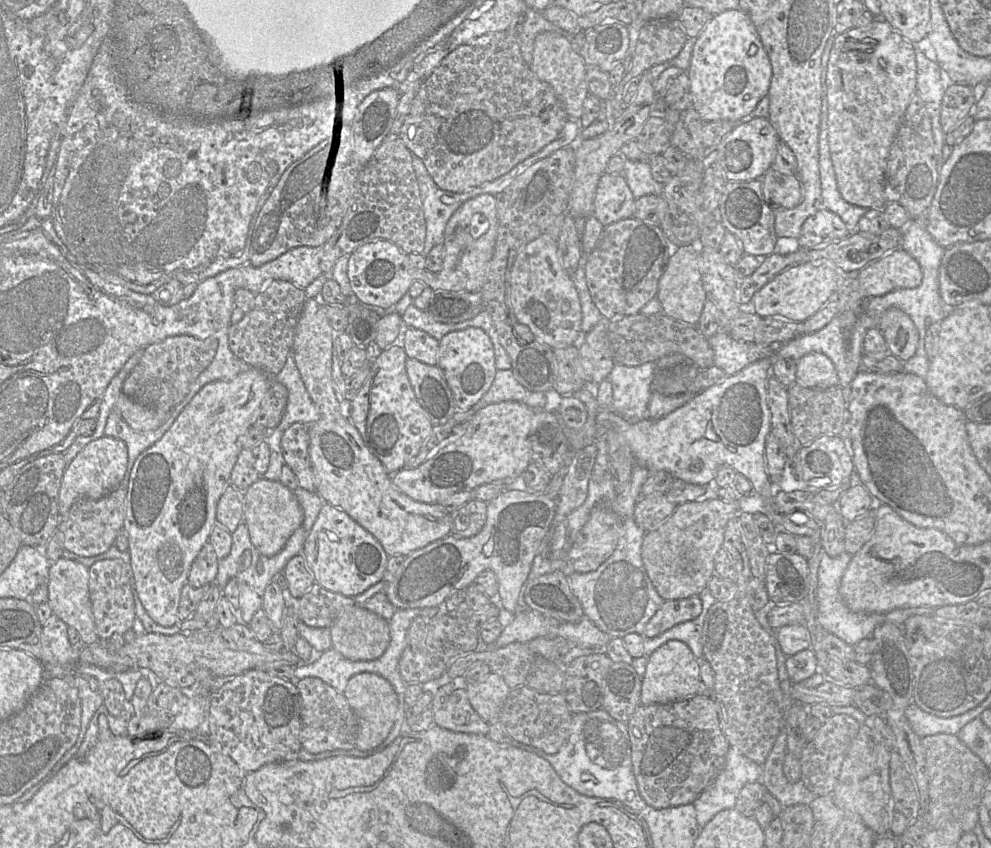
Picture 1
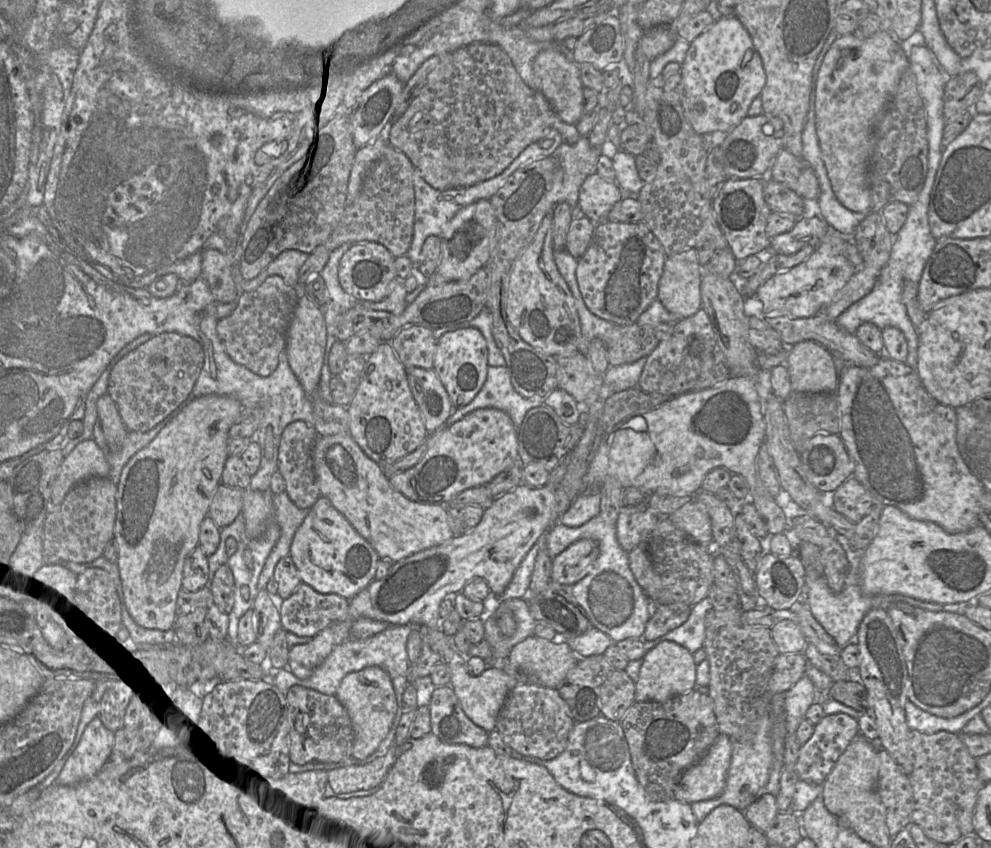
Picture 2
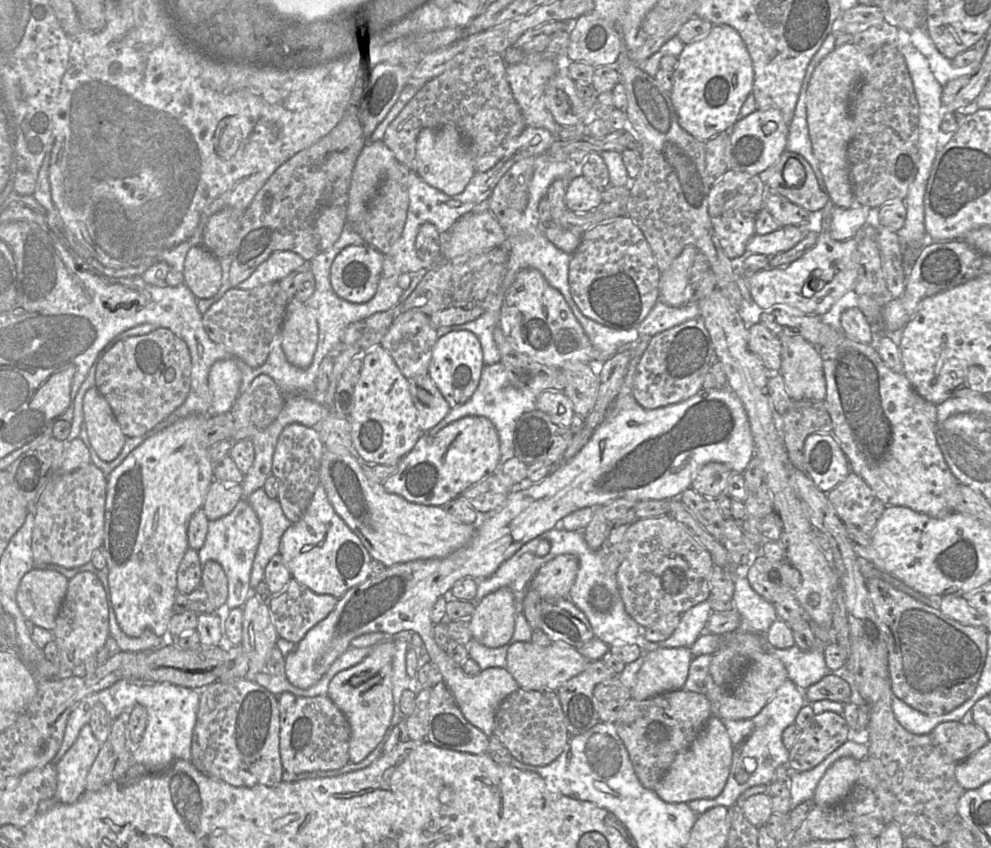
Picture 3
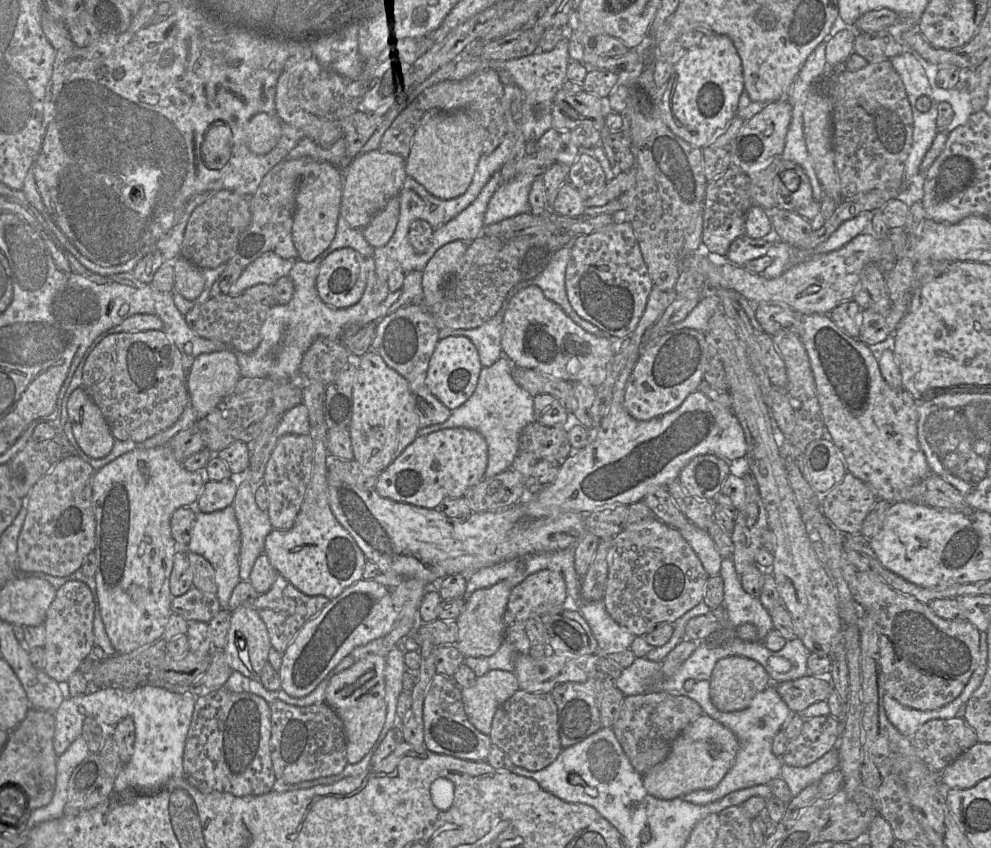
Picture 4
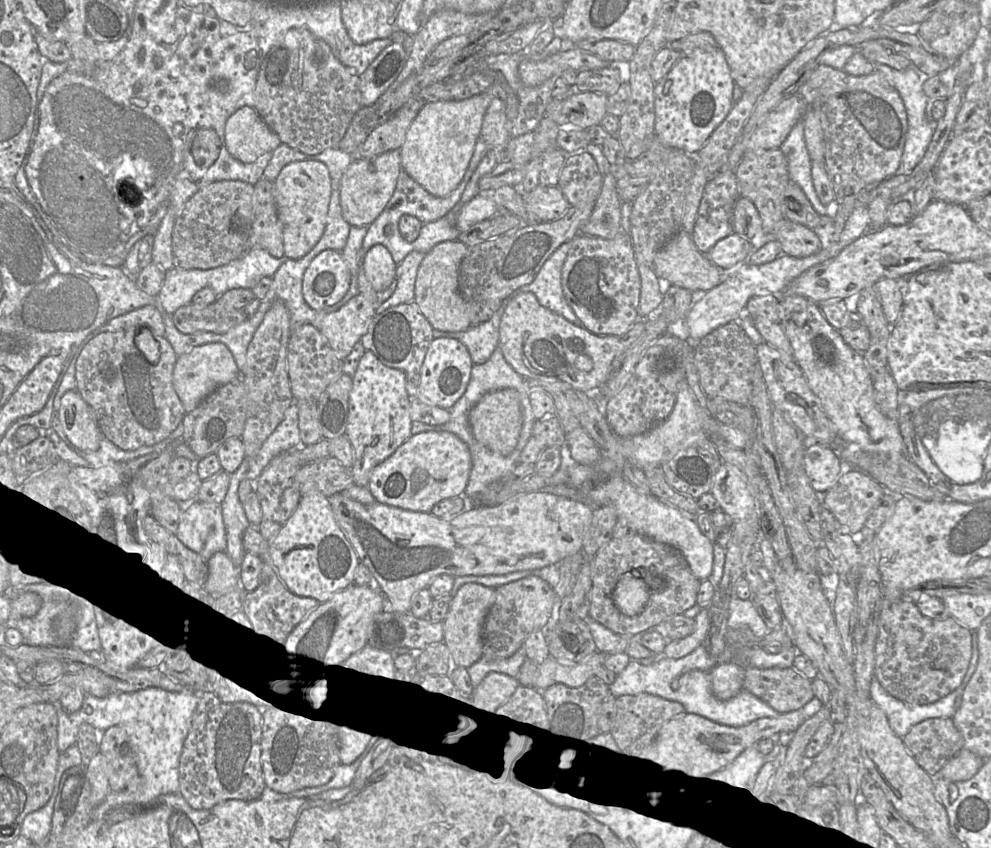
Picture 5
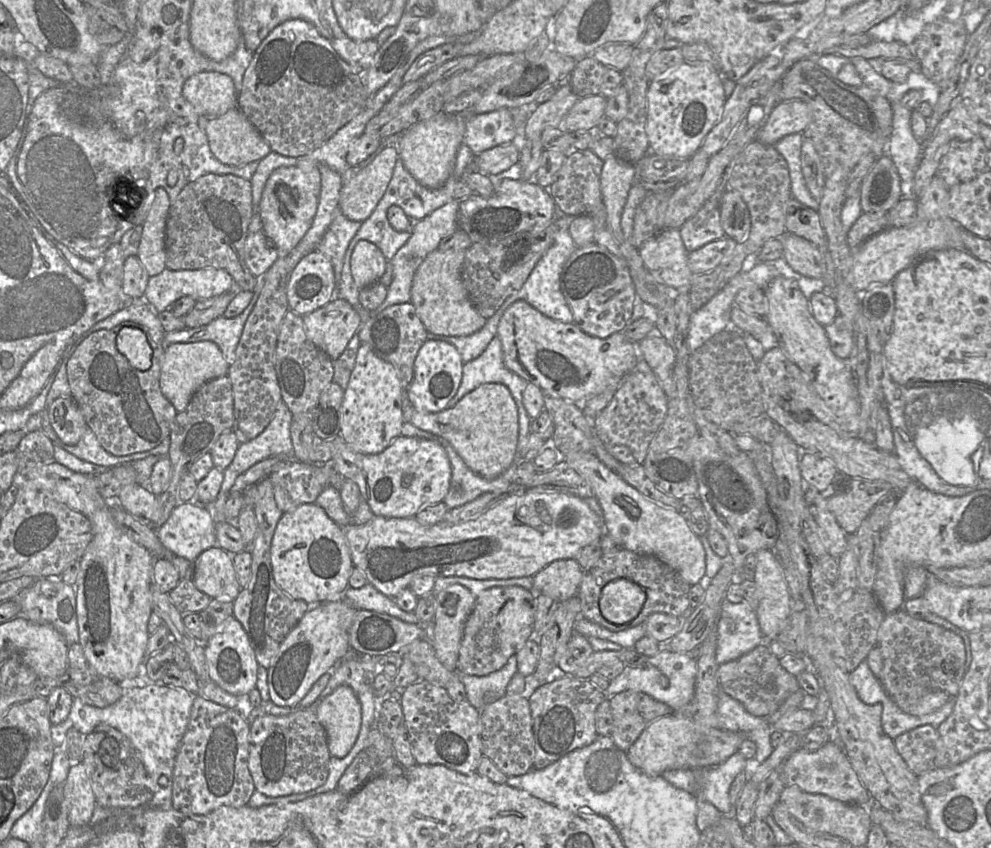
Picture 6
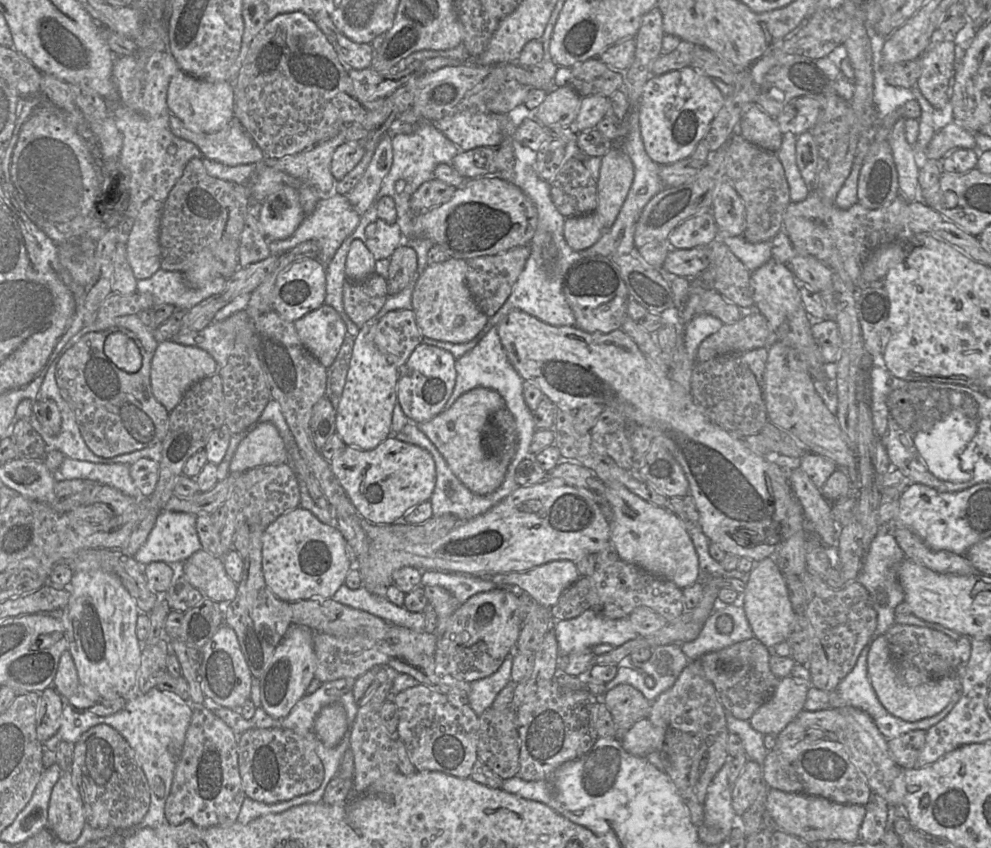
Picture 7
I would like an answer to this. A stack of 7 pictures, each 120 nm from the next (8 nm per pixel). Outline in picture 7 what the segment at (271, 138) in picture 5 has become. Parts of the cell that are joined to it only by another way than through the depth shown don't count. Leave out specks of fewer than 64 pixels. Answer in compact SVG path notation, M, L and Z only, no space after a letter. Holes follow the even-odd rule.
M170 115L169 124L175 136L194 143L210 160L237 166L257 164L265 158L235 116L224 129L210 134L193 131L174 115Z

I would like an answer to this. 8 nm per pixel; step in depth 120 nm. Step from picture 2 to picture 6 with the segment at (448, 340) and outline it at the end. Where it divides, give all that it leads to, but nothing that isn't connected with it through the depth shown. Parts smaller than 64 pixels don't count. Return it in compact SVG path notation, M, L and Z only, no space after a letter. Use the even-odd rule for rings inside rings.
M426 340L414 362L414 377L408 388L408 397L414 409L438 413L446 409L461 384L464 362L457 348L445 341Z

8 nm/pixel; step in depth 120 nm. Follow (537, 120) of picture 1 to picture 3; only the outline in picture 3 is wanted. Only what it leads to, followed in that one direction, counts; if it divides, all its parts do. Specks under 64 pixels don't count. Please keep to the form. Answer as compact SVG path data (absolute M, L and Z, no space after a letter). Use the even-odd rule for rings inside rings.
M501 54L471 59L429 80L388 125L382 141L398 162L414 170L416 143L424 128L454 126L463 135L476 172L493 168L504 156L509 142L526 127L507 80Z

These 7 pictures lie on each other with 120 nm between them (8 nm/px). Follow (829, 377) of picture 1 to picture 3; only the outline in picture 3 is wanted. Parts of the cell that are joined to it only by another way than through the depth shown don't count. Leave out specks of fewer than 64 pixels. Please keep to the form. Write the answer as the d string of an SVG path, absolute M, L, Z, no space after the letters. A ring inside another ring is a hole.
M800 335L778 338L782 346L780 374L791 399L824 400L826 381L819 349Z

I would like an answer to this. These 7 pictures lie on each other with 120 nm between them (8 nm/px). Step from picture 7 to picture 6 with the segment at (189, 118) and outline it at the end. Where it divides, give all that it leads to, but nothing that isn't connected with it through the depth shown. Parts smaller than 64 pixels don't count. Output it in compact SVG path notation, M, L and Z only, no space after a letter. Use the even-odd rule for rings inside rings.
M200 72L188 78L183 96L196 111L207 118L217 118L237 107L233 80L219 72Z

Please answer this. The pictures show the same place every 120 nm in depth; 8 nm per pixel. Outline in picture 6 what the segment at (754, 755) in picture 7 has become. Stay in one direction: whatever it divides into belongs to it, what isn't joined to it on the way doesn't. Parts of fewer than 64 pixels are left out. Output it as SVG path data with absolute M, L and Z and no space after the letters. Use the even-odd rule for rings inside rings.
M719 685L718 717L721 729L737 732L756 744L753 759L763 763L773 752L771 734L776 730L767 717L750 714L743 704L726 694Z

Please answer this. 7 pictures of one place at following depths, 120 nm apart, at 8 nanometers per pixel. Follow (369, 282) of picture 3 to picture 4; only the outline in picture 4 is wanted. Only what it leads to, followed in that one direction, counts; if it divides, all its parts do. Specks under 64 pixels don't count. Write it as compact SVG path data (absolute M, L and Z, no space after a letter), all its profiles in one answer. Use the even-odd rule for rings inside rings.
M352 248L334 250L323 259L316 281L321 300L335 308L360 301L367 282L366 260Z

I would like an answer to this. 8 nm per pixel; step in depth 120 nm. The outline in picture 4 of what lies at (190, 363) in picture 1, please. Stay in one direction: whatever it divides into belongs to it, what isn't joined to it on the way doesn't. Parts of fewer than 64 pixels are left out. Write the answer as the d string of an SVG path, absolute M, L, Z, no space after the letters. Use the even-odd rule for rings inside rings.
M163 330L113 333L84 360L82 385L119 441L143 442L171 427L189 403L187 372L178 347Z

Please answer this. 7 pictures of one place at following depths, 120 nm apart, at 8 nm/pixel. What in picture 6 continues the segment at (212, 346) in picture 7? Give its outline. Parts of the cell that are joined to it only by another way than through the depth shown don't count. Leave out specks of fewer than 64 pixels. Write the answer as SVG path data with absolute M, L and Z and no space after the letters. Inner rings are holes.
M257 277L254 295L246 309L234 318L219 317L206 325L192 328L194 331L191 338L195 341L211 341L218 345L224 359L229 364L236 360L236 349L248 316L253 310L255 303L264 285L264 277Z

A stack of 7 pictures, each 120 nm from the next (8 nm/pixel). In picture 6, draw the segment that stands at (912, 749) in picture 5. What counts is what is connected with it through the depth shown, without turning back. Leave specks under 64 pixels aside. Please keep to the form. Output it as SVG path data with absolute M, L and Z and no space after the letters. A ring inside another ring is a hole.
M929 724L922 725L893 740L897 751L916 775L936 768L934 760L939 740L936 727Z

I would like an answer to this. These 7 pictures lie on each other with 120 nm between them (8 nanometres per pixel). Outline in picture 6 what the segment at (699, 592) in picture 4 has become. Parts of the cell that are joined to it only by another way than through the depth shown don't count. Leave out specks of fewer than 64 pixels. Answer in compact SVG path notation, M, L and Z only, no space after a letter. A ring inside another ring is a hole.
M619 548L616 553L602 555L592 567L582 571L582 581L577 593L581 602L580 616L614 632L640 625L653 613L665 613L680 617L690 606L690 588L691 585L684 581L676 570L657 557ZM619 578L625 578L640 585L646 592L646 601L641 612L634 620L626 624L616 625L603 617L599 601L603 588L611 581Z

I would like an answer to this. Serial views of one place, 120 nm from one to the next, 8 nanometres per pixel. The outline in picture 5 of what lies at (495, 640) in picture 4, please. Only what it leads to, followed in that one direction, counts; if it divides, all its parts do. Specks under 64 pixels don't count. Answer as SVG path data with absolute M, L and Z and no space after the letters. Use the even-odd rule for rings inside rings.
M467 583L459 588L452 599L447 616L443 620L443 643L448 647L455 666L468 668L481 659L483 624L495 600L495 590L496 588Z

